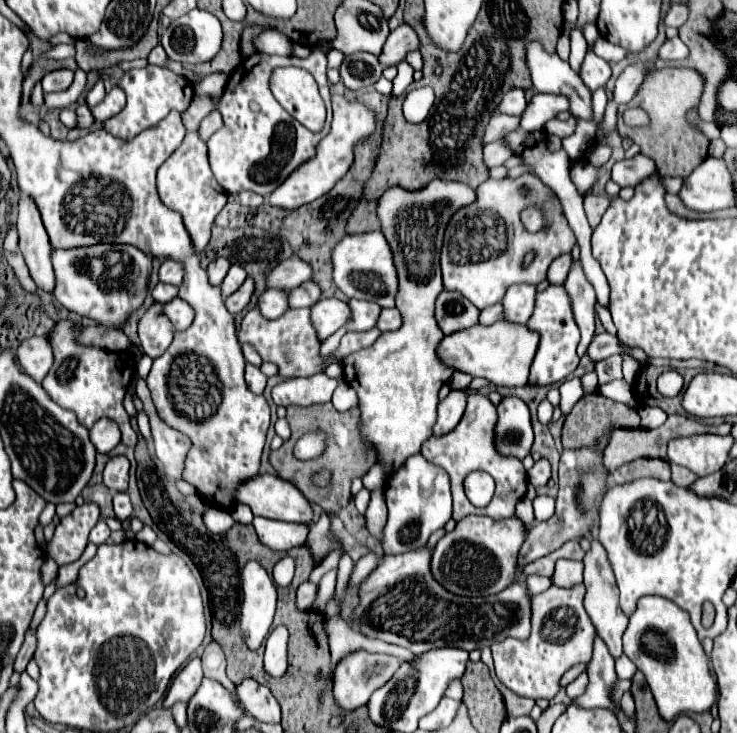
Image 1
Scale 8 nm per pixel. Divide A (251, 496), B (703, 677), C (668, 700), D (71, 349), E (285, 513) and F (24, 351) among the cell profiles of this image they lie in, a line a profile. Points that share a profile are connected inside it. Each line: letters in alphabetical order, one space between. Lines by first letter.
A E
B C
D
F

